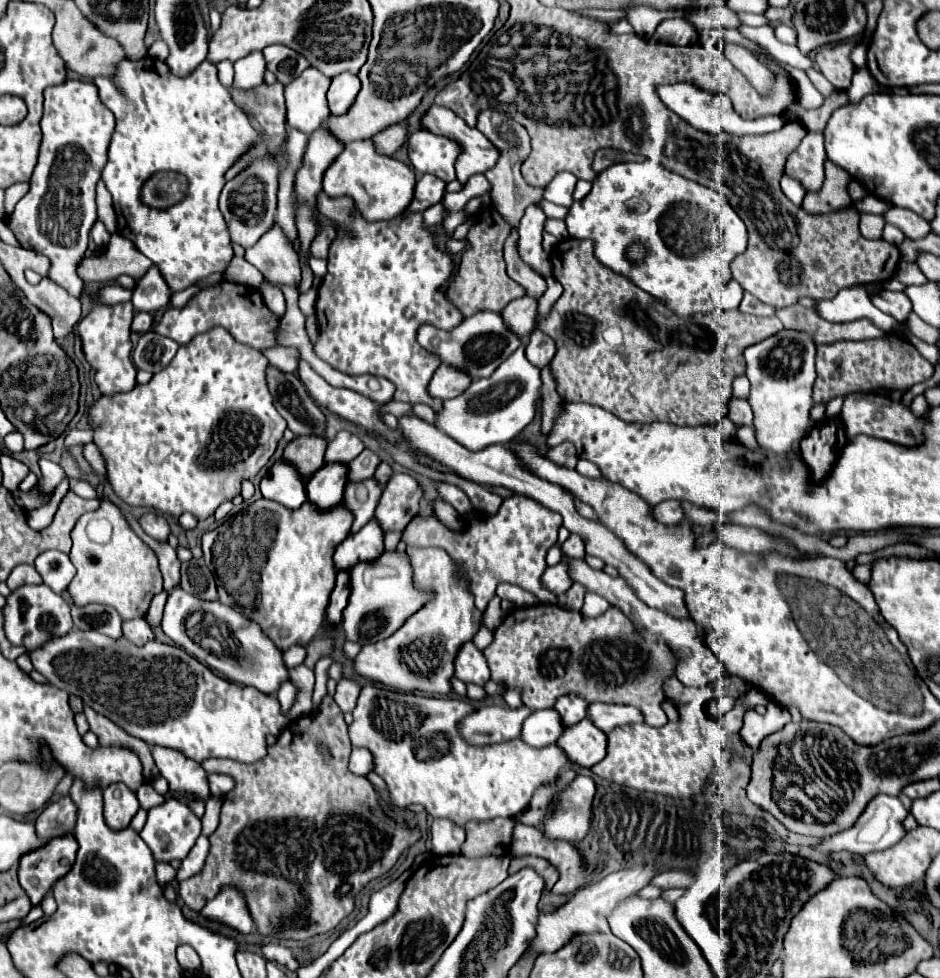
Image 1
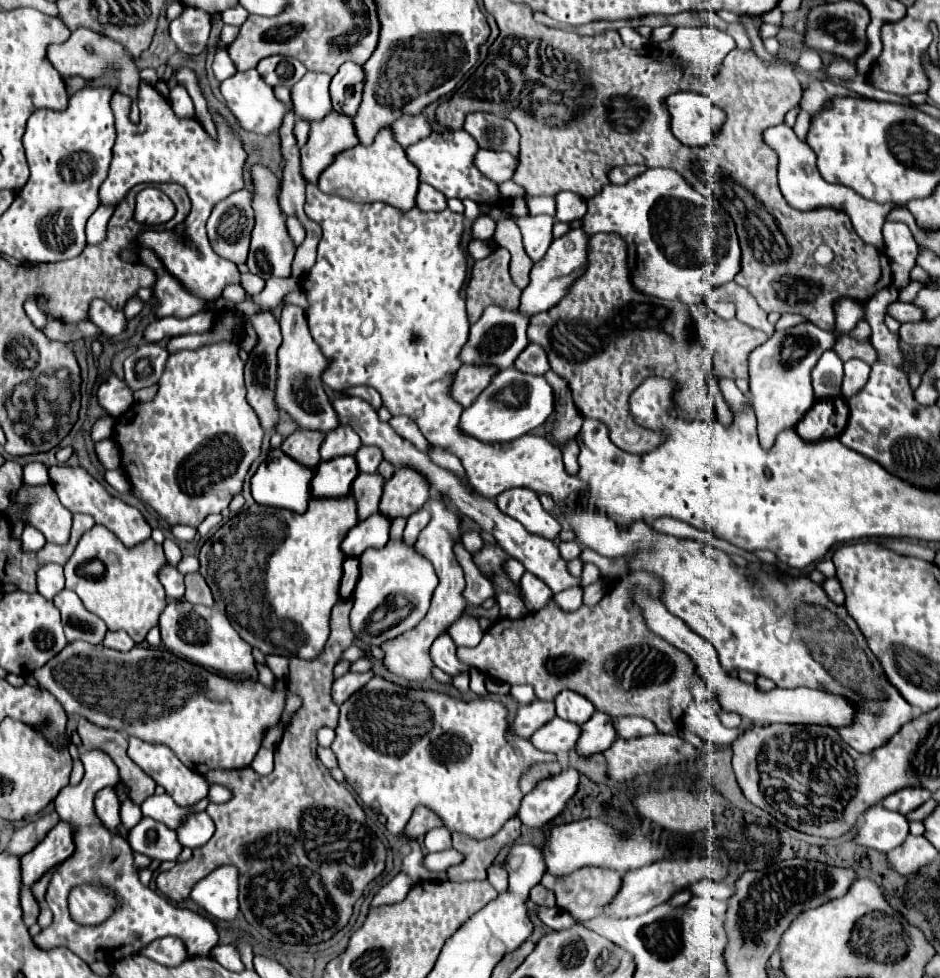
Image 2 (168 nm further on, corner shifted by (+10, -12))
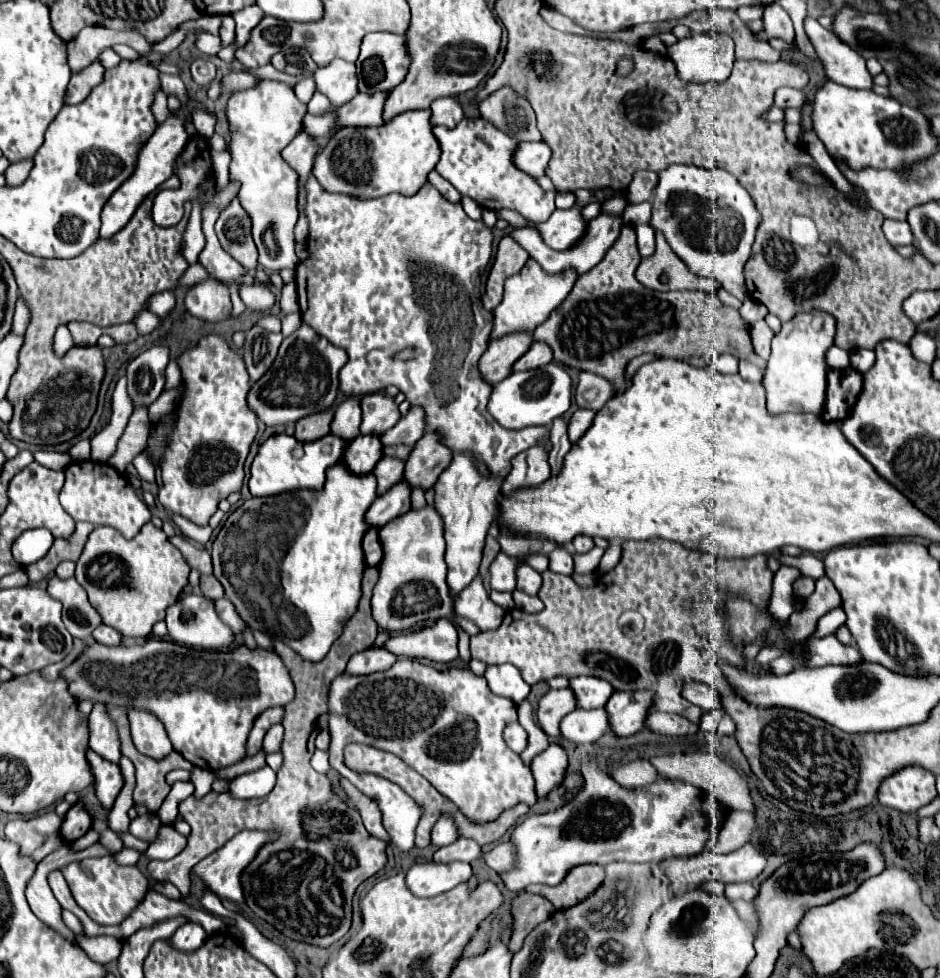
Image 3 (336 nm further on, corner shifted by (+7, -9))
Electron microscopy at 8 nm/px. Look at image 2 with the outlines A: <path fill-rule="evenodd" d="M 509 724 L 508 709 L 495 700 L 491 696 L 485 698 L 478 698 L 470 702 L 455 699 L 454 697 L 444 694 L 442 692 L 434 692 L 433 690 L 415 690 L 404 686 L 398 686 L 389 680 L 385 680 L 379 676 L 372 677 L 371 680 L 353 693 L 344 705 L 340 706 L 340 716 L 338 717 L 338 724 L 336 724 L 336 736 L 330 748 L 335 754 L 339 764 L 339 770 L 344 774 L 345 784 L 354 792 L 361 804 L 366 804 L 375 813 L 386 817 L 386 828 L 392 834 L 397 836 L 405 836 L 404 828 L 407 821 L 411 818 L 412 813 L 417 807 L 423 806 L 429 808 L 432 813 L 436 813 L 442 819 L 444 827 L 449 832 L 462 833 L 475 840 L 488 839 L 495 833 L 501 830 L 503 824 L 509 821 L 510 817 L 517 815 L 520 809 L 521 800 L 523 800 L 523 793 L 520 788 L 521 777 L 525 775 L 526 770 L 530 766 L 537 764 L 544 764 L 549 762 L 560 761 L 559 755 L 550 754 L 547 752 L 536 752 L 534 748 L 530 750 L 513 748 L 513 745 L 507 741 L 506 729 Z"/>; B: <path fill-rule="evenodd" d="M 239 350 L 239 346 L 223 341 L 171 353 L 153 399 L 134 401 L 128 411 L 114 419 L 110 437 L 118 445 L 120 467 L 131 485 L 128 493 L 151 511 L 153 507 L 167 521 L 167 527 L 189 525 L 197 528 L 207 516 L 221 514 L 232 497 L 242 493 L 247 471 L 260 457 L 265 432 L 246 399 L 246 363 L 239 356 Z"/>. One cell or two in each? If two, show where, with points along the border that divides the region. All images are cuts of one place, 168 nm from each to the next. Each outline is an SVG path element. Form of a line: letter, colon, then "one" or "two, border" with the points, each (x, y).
A: one
B: one

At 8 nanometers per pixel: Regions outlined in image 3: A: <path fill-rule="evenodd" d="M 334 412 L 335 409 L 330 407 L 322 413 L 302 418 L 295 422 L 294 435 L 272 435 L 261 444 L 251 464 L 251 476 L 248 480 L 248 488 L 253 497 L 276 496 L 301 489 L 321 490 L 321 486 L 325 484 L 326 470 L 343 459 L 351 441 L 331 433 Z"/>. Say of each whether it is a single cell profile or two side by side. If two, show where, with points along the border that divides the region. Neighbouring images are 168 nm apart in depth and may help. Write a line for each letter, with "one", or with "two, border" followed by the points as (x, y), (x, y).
A: two, border (330, 433), (310, 441), (302, 441), (292, 435)

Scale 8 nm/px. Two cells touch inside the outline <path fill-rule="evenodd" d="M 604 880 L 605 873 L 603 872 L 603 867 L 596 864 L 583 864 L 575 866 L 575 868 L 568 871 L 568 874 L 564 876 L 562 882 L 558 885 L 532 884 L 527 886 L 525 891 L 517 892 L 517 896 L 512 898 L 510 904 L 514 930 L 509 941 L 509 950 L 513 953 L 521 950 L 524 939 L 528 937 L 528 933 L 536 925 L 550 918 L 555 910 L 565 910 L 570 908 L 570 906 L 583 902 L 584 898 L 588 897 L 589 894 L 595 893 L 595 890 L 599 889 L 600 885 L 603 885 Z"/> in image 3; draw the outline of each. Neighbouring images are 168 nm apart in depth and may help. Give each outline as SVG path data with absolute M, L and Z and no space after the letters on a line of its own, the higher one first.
M596 864L575 866L558 885L532 884L525 888L529 894L537 894L552 903L555 910L565 910L584 901L603 885L603 867Z
M526 891L517 892L510 904L514 930L509 941L509 950L513 953L521 950L528 933L540 922L550 918L554 912L555 908L546 898Z

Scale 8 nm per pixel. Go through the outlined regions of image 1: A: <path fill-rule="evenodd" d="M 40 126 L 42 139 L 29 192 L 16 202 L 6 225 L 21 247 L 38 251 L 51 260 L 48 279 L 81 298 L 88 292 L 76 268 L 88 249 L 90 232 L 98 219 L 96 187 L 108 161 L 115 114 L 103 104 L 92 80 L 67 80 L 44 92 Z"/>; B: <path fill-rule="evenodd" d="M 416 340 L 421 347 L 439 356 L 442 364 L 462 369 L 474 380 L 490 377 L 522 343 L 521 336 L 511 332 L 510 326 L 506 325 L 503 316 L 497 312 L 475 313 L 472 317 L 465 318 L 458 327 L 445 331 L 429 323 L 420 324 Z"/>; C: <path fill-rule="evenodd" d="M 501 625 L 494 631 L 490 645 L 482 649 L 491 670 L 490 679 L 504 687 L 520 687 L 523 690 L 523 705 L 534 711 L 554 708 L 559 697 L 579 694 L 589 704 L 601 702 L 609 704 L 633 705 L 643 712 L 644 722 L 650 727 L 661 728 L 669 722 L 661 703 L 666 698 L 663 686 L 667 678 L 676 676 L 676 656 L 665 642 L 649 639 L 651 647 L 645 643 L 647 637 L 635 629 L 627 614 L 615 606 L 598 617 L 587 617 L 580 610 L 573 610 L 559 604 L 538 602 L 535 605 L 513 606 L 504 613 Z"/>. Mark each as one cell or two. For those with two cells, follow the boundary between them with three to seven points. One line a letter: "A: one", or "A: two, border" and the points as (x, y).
A: one
B: one
C: one

